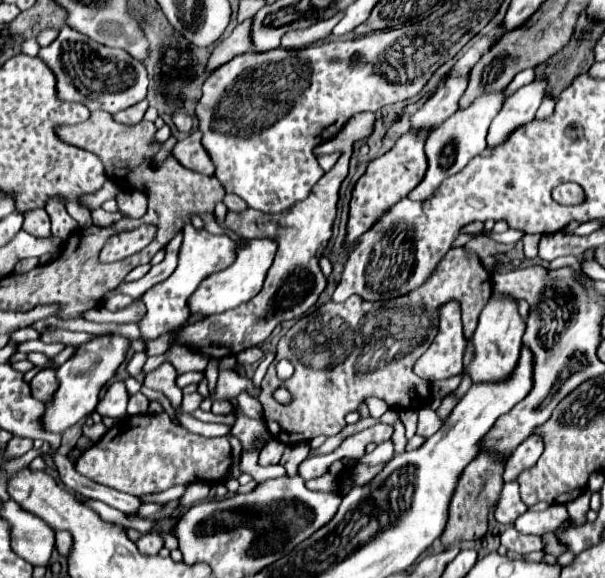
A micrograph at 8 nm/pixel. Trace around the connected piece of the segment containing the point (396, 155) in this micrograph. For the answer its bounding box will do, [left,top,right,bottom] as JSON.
[347,131,427,243]

